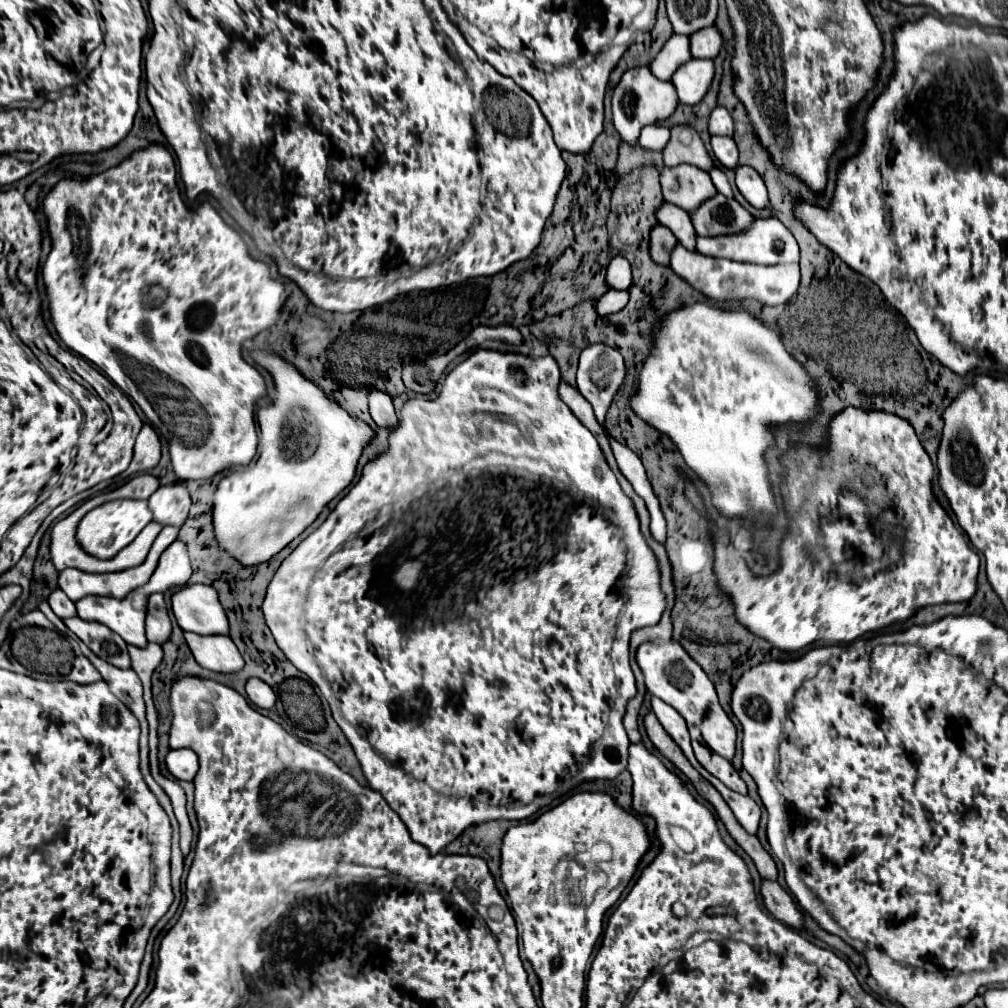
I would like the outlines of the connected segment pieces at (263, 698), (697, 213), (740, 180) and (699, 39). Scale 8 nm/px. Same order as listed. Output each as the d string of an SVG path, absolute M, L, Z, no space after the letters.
M249 678L247 684L245 684L245 692L247 692L247 698L257 706L257 708L273 708L275 704L275 694L273 690L263 682L263 680L257 680L257 678Z
M721 194L705 200L697 210L689 212L697 236L717 236L721 232L741 232L753 222L753 216L733 198Z
M751 166L735 168L735 186L753 208L765 208L767 188L765 188L761 176Z
M713 26L689 36L689 48L691 48L693 58L709 58L709 60L713 60L719 54L721 44L723 44L721 34Z

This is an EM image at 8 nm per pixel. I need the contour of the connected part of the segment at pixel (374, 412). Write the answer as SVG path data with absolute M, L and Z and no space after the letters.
M375 390L369 394L369 414L377 426L395 426L397 424L393 400L387 392Z

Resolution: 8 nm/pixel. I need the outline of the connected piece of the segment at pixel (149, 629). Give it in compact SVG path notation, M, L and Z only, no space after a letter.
M151 594L147 602L147 618L145 618L145 634L149 642L163 644L169 638L171 620L165 608L163 594Z

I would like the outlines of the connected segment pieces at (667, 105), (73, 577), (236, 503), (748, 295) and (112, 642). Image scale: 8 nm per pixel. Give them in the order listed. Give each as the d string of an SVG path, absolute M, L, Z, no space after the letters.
M647 66L627 70L621 82L615 86L611 96L611 112L613 112L613 126L621 138L621 142L635 146L639 132L647 124L655 124L659 120L669 118L677 108L677 94L673 92L671 82L657 80Z
M165 526L165 528L159 532L159 536L155 538L155 542L153 542L153 546L151 546L151 550L149 550L145 562L139 564L139 566L133 566L133 568L121 570L121 572L117 572L117 574L85 574L85 572L75 570L75 568L61 570L61 572L59 572L59 580L57 580L57 582L59 582L59 588L61 588L61 590L63 590L73 602L75 602L75 600L81 600L83 596L91 596L91 594L95 594L95 596L125 598L131 590L143 586L143 584L151 578L151 574L153 574L153 570L155 570L155 566L157 566L159 556L163 554L163 550L165 550L169 544L173 544L173 542L177 540L177 532L179 532L179 530L173 528L173 526Z
M257 350L249 352L249 362L260 371L267 370L275 384L275 397L270 398L267 392L261 403L255 405L255 416L259 424L259 445L257 458L241 470L233 470L221 478L215 490L213 500L213 530L217 544L231 554L241 566L251 568L271 560L279 554L291 540L309 528L321 510L343 492L355 478L357 462L363 450L375 438L375 430L351 416L335 400L325 396L325 392L307 380L293 364L283 360L277 354L263 354Z
M677 244L669 258L669 268L687 280L695 290L703 292L715 300L757 300L767 306L785 304L799 288L799 266L797 264L775 264L775 266L757 266L747 262L733 262L725 258L709 258L699 252L689 252Z
M79 616L63 618L63 622L77 638L83 640L83 644L93 654L97 654L99 658L103 658L105 662L109 662L117 668L131 668L127 642L119 634L111 632L107 626L103 626L99 622L81 620Z

